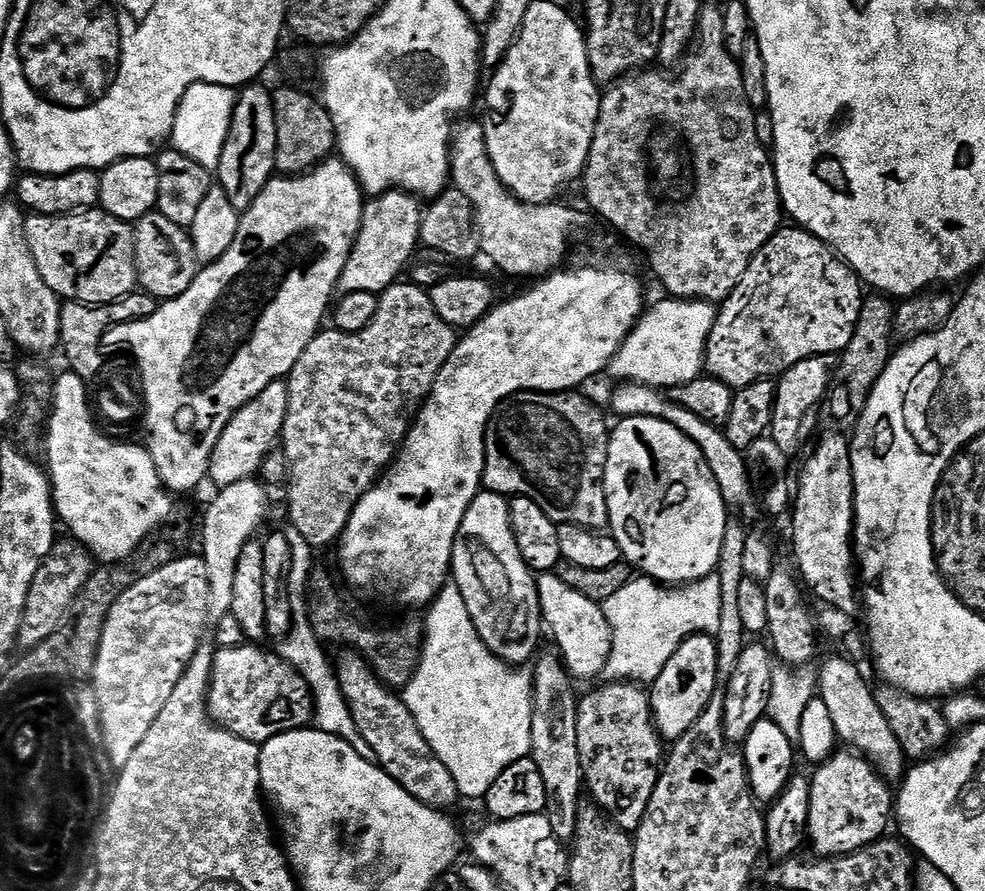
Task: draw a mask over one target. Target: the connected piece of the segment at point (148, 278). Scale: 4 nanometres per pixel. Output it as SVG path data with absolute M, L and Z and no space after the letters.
M155 210L135 221L134 258L137 285L157 302L173 300L186 294L186 290L190 290L190 282L194 282L198 271L198 261L189 229L170 222L170 218Z

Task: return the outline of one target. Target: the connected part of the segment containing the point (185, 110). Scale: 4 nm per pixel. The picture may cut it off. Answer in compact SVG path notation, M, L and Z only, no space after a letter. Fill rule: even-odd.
M200 81L190 86L176 111L175 124L170 137L173 149L197 162L204 169L215 171L220 165L237 99L235 89L211 84L208 81Z

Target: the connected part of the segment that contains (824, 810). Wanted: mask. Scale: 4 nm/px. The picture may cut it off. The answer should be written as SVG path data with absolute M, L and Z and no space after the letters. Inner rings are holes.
M836 750L815 770L810 776L807 843L817 857L850 856L887 833L888 823L894 820L894 792L870 761L851 750Z

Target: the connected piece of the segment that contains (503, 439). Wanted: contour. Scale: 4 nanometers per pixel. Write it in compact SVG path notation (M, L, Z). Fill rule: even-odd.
M575 391L567 392L517 392L515 396L509 396L502 401L488 420L484 431L484 478L483 487L489 492L496 492L505 498L514 496L525 496L534 502L546 518L550 518L557 526L562 524L573 524L593 530L604 530L608 528L608 507L606 506L606 494L604 493L604 471L606 470L606 458L608 457L608 437L610 435L610 424L604 421L604 416L584 396L576 396Z

